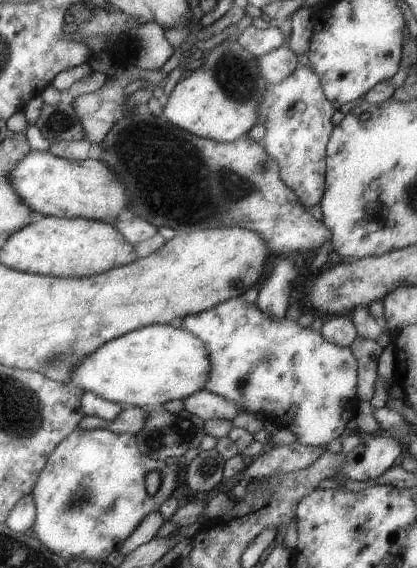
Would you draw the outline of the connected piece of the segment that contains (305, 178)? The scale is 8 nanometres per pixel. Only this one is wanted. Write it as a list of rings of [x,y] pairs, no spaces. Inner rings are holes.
[[[299,66],[293,74],[289,74],[283,82],[279,84],[267,85],[267,90],[263,92],[263,102],[259,104],[259,116],[257,118],[265,126],[265,136],[261,140],[267,156],[275,160],[279,166],[280,177],[283,182],[297,194],[299,202],[310,210],[313,206],[320,204],[325,192],[326,184],[326,146],[329,142],[335,124],[332,120],[335,114],[333,104],[323,92],[319,75],[309,66]]]

